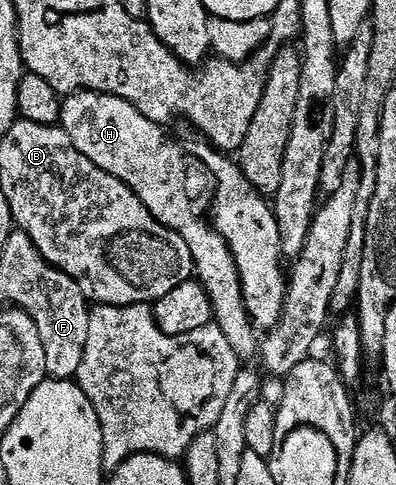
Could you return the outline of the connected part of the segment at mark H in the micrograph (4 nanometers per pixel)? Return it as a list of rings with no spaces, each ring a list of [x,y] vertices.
[[[89,90],[67,95],[62,100],[60,126],[68,134],[72,146],[76,146],[84,158],[88,158],[100,170],[112,174],[112,178],[124,182],[164,227],[180,234],[180,238],[188,242],[196,279],[208,294],[214,311],[213,323],[224,334],[224,338],[228,338],[228,346],[232,346],[239,361],[246,362],[253,356],[255,359],[260,352],[260,336],[246,309],[236,264],[213,223],[198,217],[190,201],[190,192],[186,189],[187,157],[179,145],[178,149],[166,137],[167,129],[144,118],[144,114],[140,114],[140,110],[136,110],[136,106],[124,98]]]

